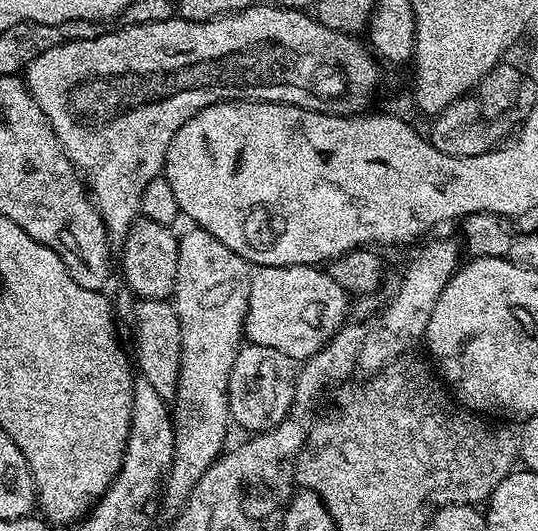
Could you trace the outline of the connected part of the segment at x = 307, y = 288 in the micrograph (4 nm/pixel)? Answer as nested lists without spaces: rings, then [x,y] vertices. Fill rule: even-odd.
[[[305,263],[259,267],[251,274],[244,335],[256,345],[280,349],[292,361],[305,361],[338,332],[348,314],[348,292],[324,269]]]

